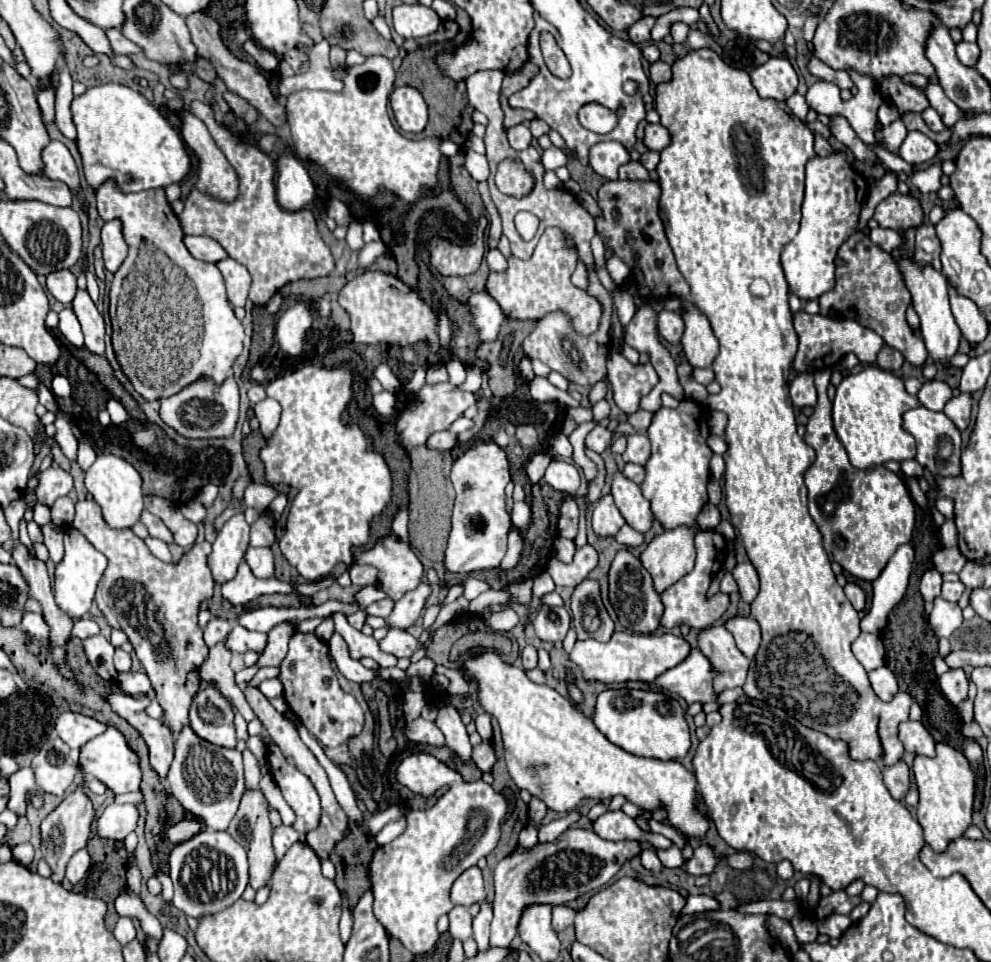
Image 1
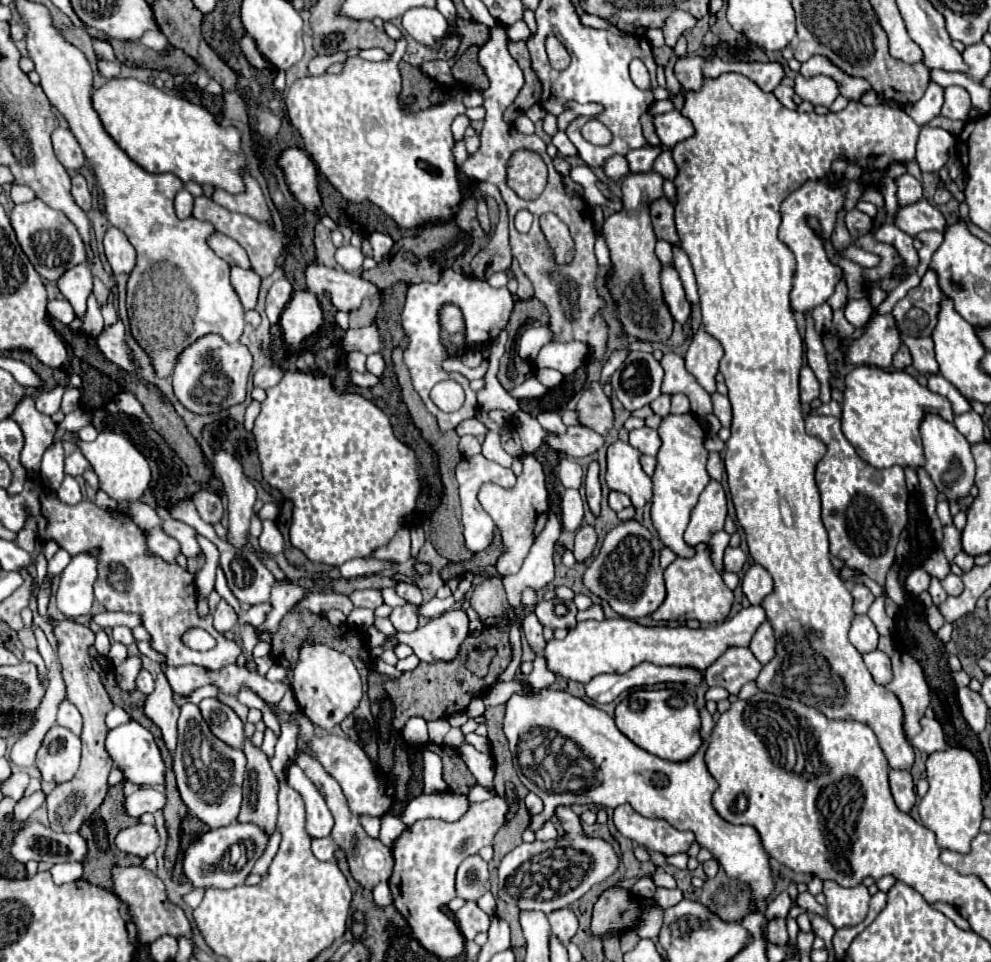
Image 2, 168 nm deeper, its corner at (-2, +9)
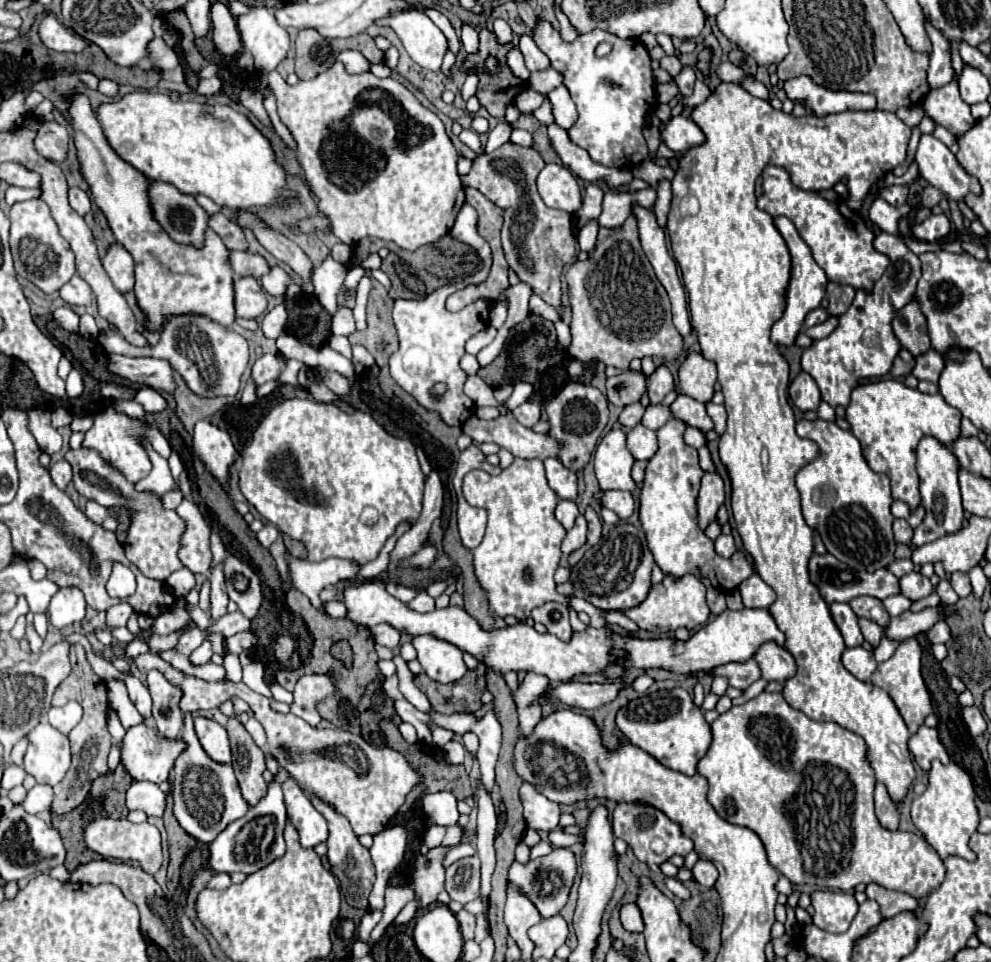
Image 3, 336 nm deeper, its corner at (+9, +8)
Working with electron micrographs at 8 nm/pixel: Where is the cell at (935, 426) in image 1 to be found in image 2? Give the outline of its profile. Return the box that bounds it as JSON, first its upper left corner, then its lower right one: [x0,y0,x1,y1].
[921,414,975,504]

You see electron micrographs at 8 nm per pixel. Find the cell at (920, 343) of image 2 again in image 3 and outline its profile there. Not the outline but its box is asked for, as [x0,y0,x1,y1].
[912,349,944,383]

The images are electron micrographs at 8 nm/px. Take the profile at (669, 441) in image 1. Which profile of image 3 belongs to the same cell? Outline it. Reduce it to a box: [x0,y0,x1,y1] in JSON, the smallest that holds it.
[640,419,754,593]

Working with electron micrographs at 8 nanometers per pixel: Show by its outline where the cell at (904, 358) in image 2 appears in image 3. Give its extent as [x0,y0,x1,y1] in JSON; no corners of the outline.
[890,349,914,377]

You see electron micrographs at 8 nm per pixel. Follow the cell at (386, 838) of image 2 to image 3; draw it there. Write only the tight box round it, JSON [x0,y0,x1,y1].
[368,825,406,909]

